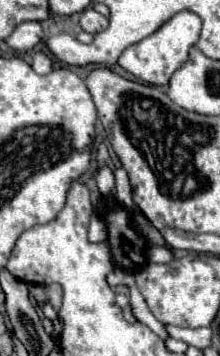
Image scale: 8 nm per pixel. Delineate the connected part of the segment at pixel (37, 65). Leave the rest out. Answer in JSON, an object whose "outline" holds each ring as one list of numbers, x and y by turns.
{"outline":[[37,52,35,56,33,56,33,70,37,72,37,74,47,74,47,72,51,72,51,68,53,68,53,60,47,56,47,54,43,54,43,52]]}

